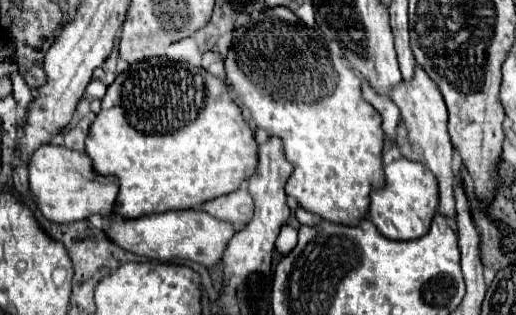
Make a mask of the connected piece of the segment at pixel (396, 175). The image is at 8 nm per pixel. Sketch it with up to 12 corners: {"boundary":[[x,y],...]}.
{"boundary":[[399,159],[371,193],[369,221],[393,241],[419,239],[437,179]]}

